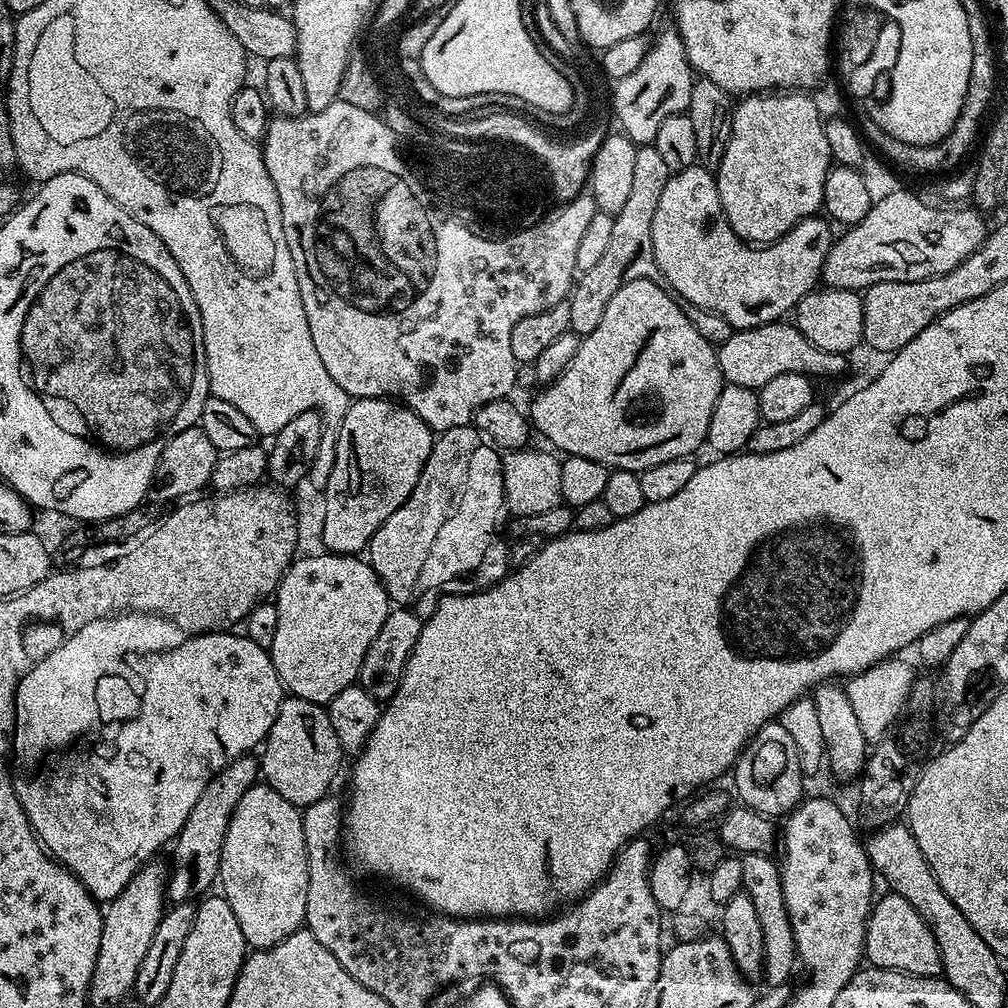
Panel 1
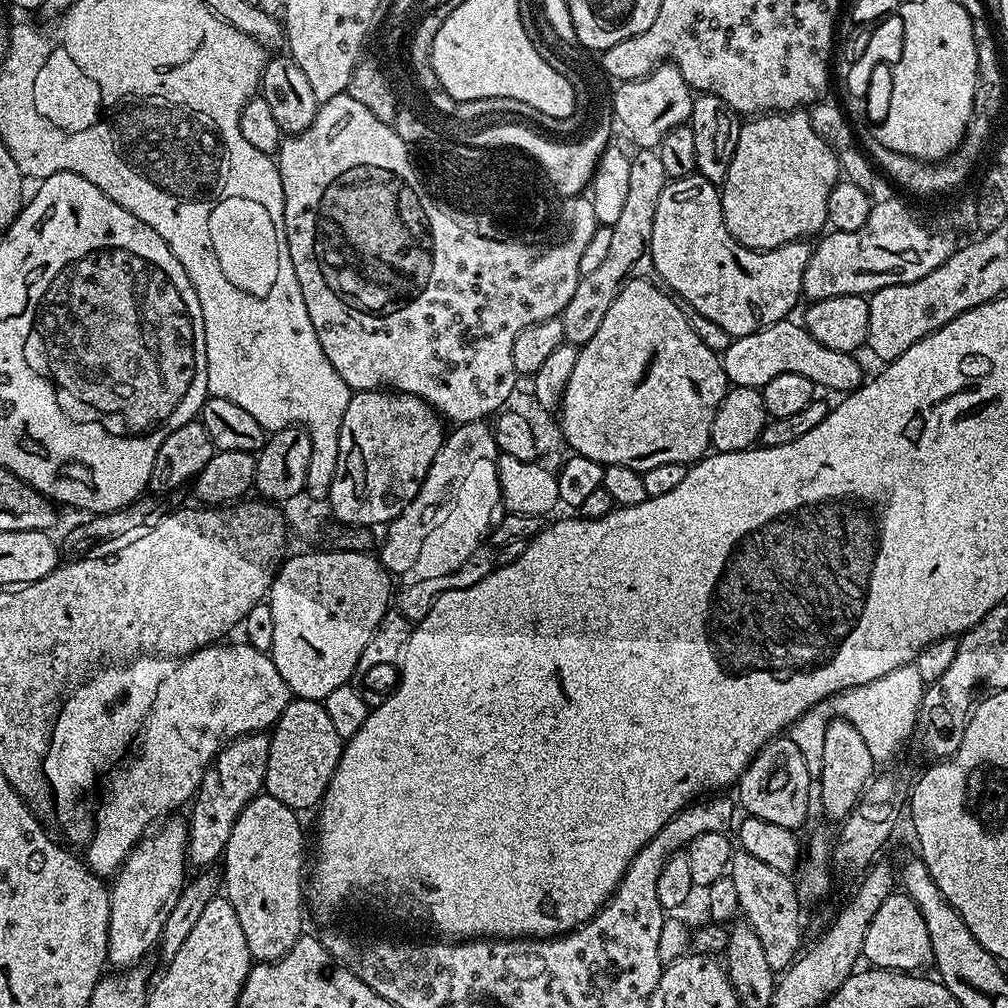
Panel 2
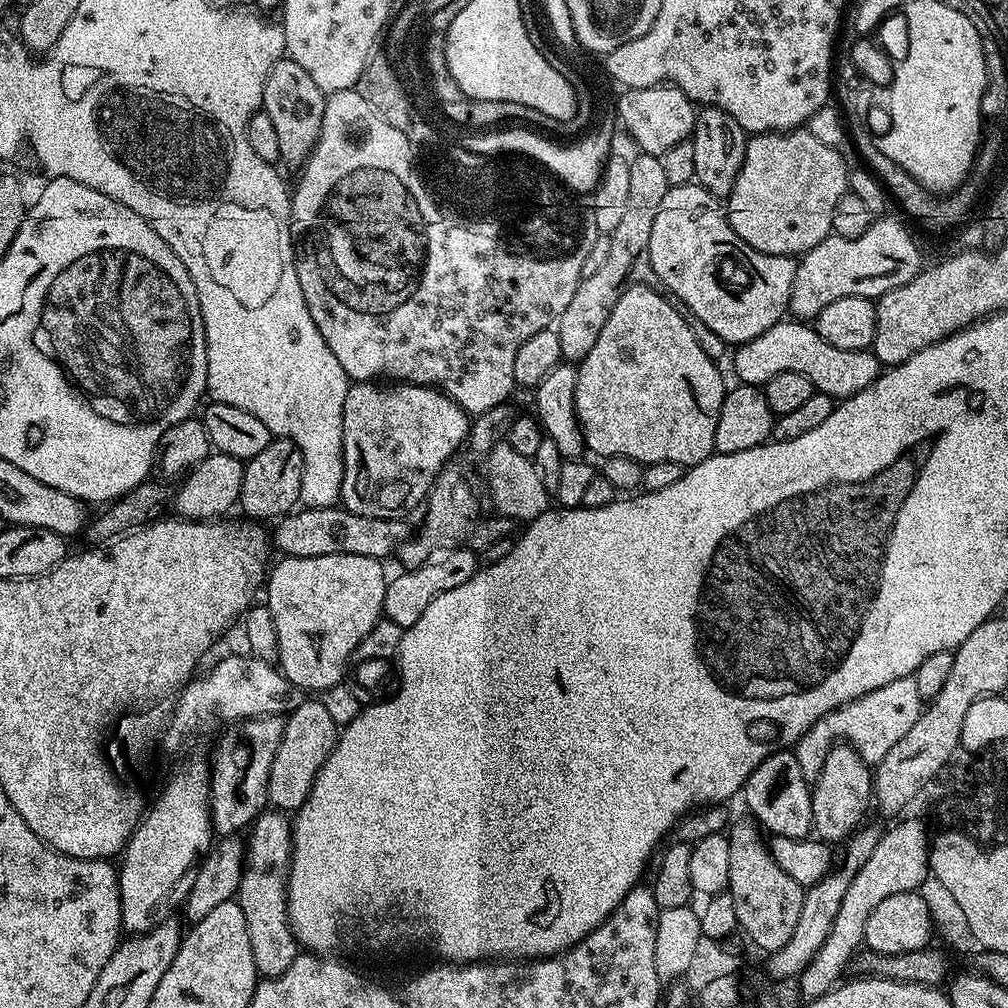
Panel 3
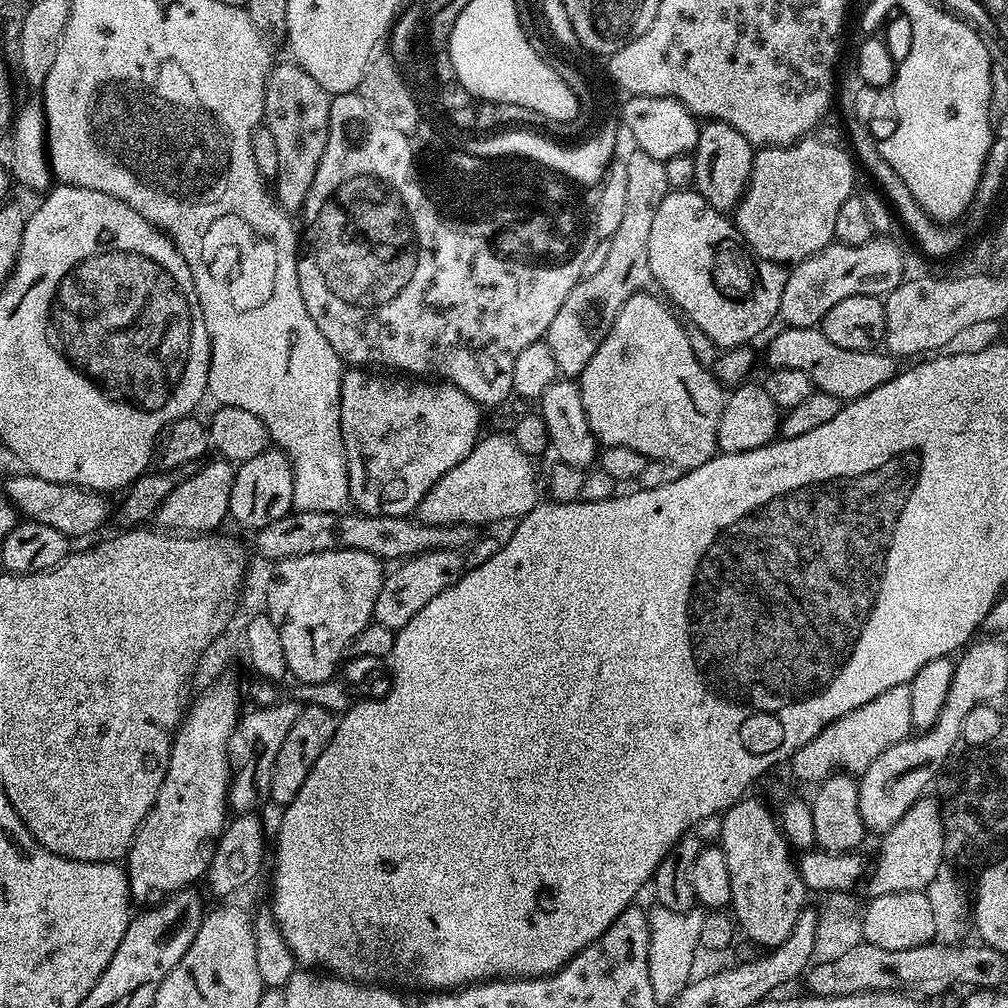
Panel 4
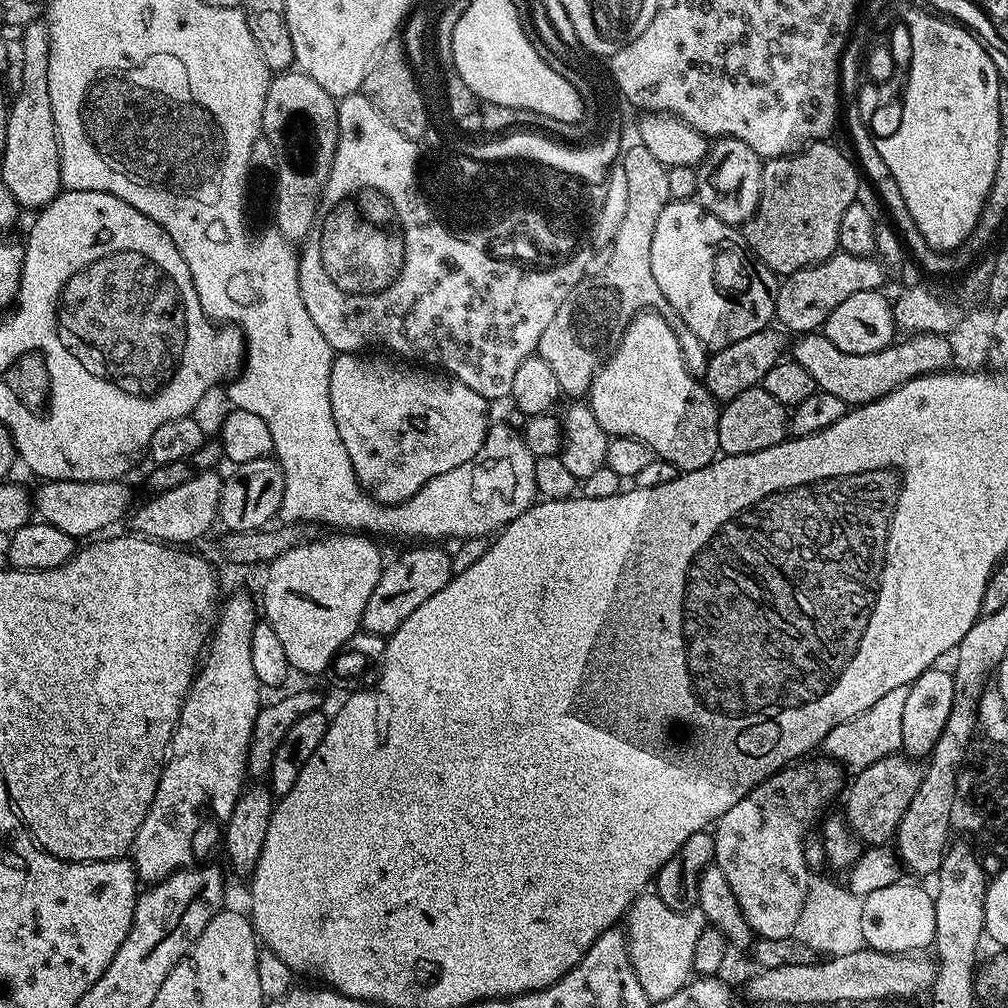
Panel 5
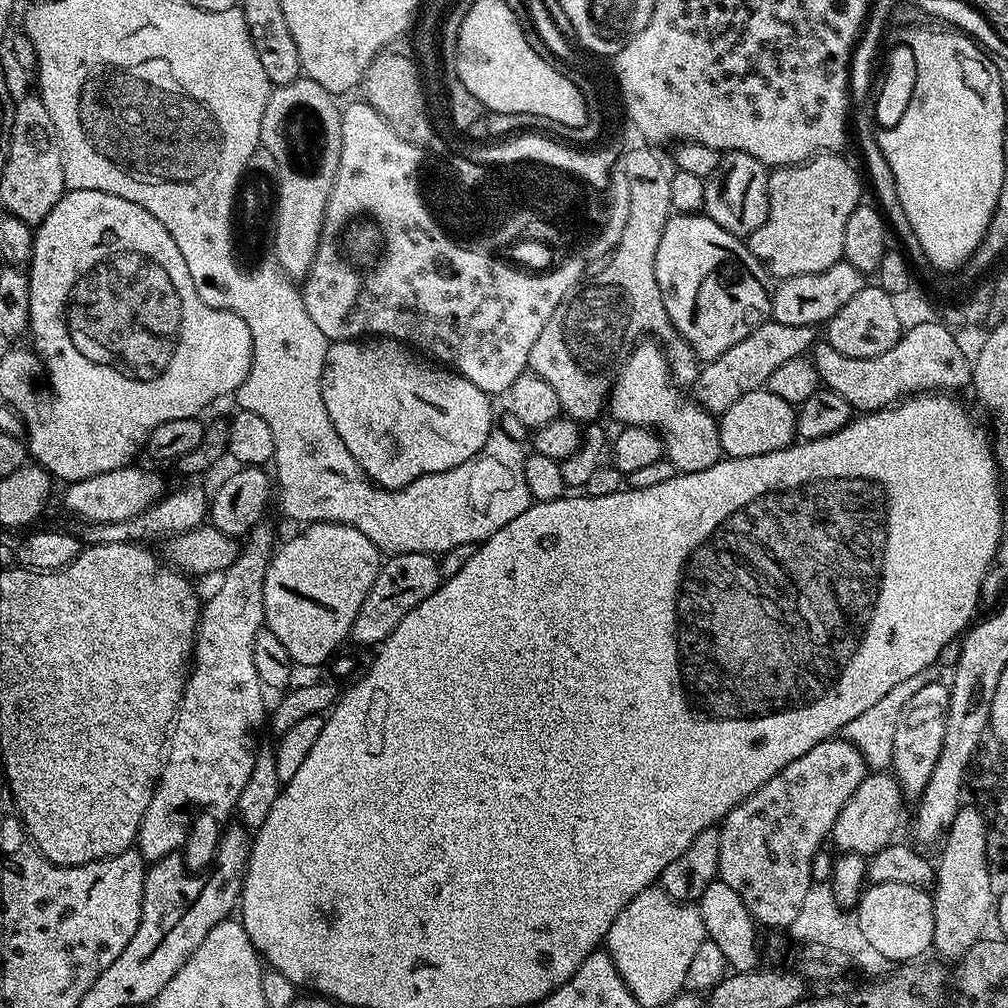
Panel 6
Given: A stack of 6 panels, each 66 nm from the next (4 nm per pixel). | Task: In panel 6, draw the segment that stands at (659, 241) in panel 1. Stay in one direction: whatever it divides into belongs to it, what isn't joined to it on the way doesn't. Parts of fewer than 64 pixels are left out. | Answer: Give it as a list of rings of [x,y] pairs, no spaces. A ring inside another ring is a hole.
[[[673,214],[662,232],[656,255],[656,277],[666,306],[666,314],[672,319],[679,339],[690,342],[701,361],[717,360],[730,346],[742,342],[755,328],[762,326],[772,315],[772,298],[769,289],[748,269],[744,256],[749,255],[747,243],[741,237],[730,234],[703,214]]]

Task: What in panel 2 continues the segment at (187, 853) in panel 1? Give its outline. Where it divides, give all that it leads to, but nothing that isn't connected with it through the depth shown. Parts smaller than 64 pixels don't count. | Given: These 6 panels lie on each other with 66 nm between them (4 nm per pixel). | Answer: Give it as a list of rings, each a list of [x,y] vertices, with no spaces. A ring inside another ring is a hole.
[[[251,732],[249,736],[228,741],[212,759],[191,801],[192,813],[186,816],[189,865],[196,867],[197,864],[197,869],[204,870],[223,857],[226,842],[230,842],[230,830],[234,830],[238,816],[255,796],[261,795],[269,754],[268,736],[264,732]]]

